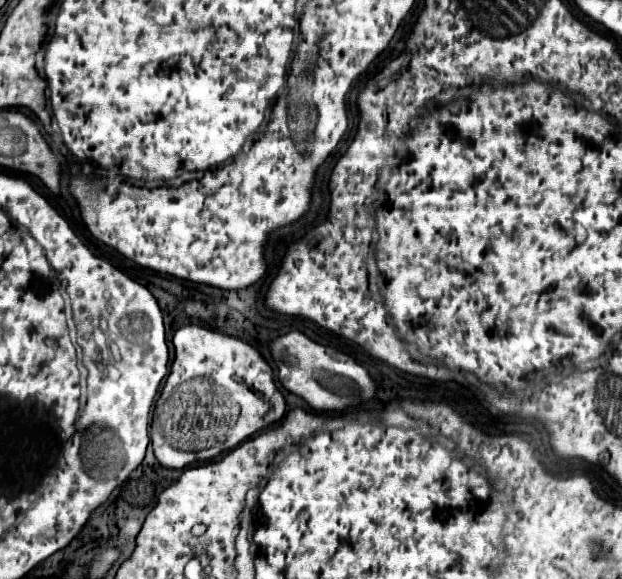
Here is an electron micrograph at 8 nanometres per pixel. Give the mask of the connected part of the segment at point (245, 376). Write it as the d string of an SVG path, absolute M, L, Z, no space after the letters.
M190 324L174 334L174 362L162 394L154 408L152 420L152 444L158 462L166 468L186 468L200 460L210 460L224 450L236 448L242 440L254 432L266 428L268 424L280 420L286 412L286 400L274 384L274 374L268 362L250 344L206 330L202 326Z

